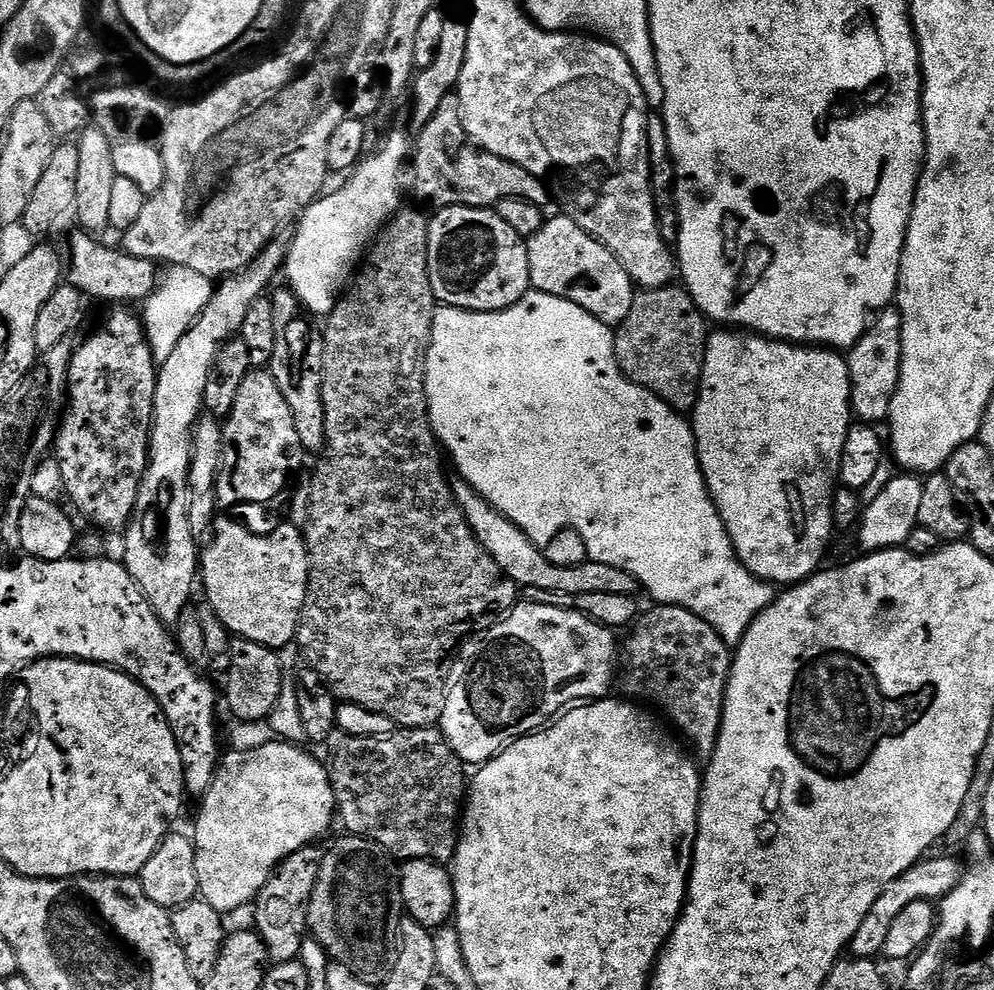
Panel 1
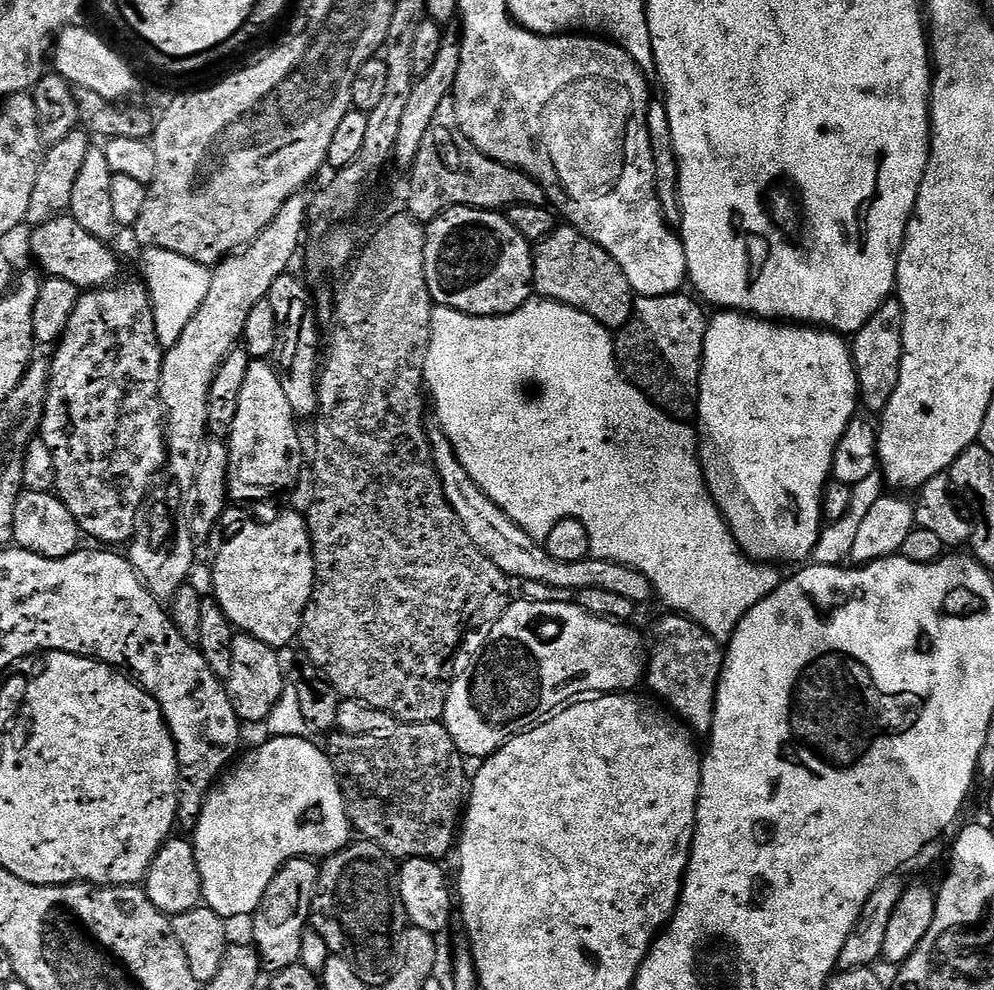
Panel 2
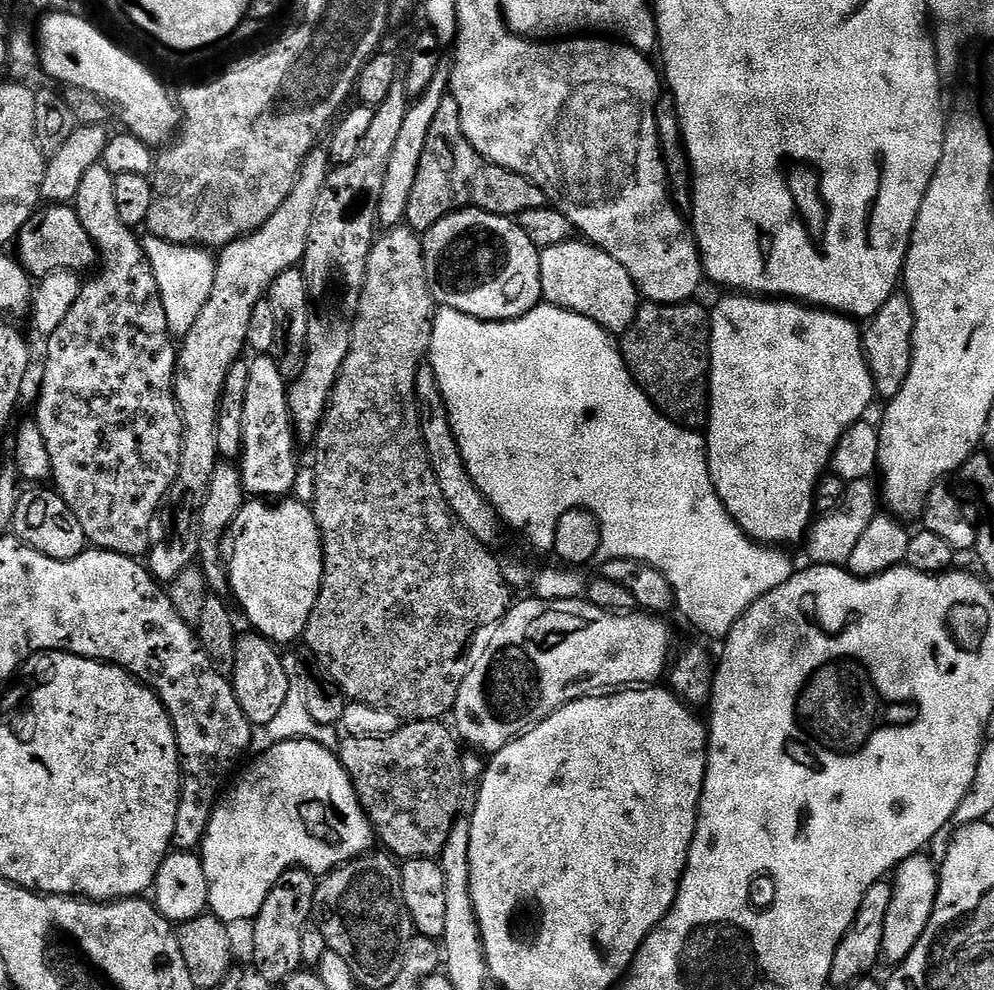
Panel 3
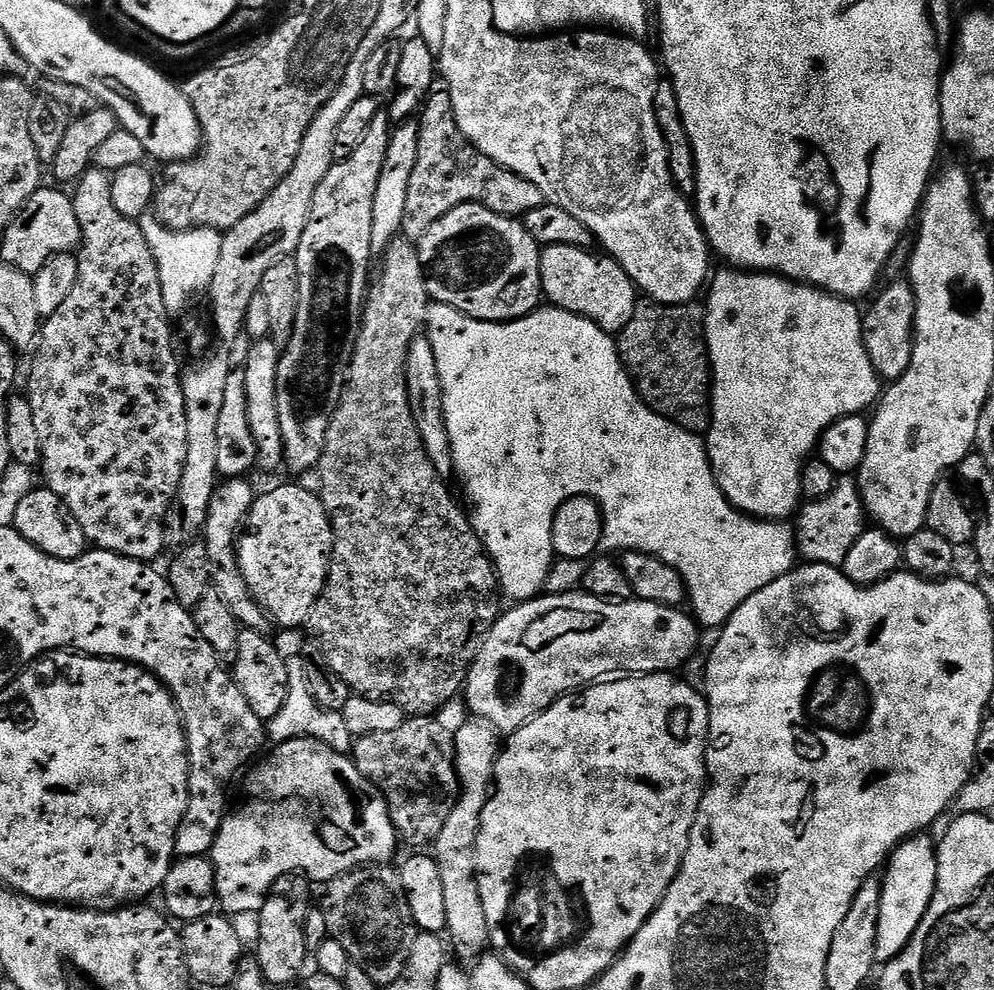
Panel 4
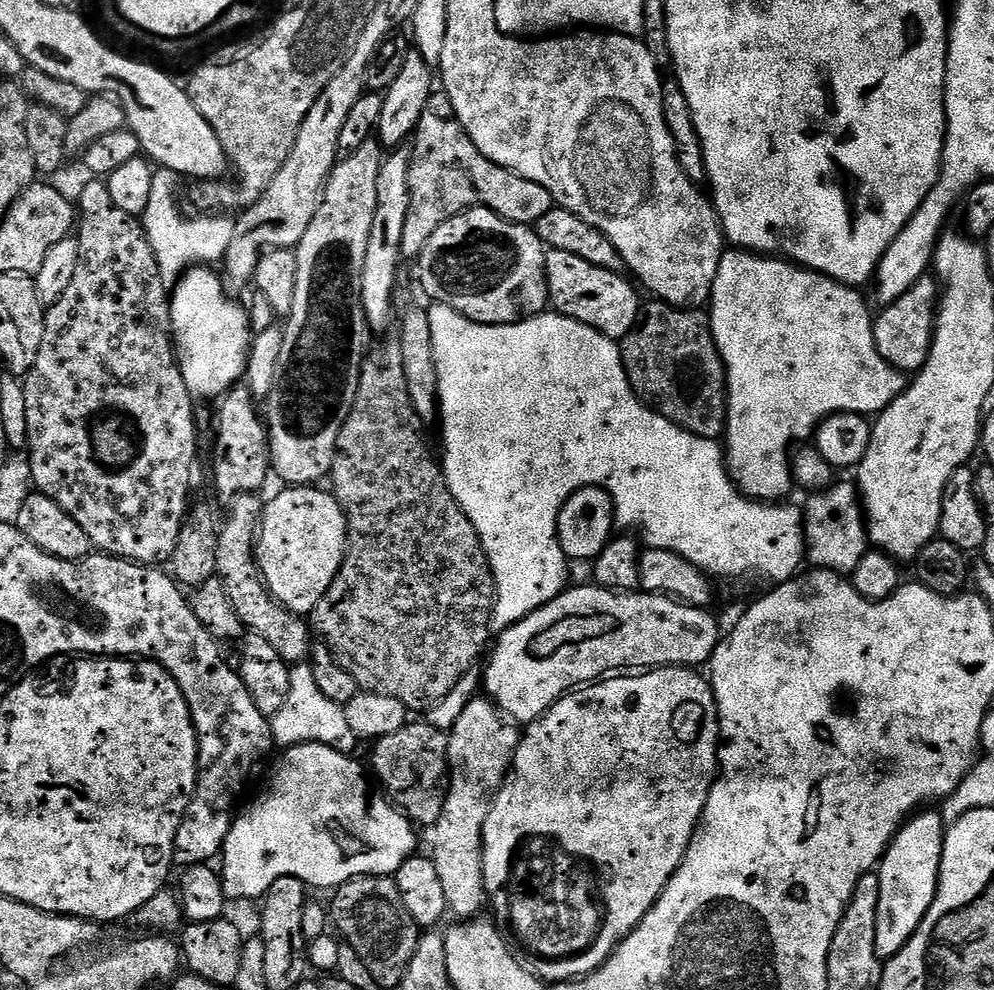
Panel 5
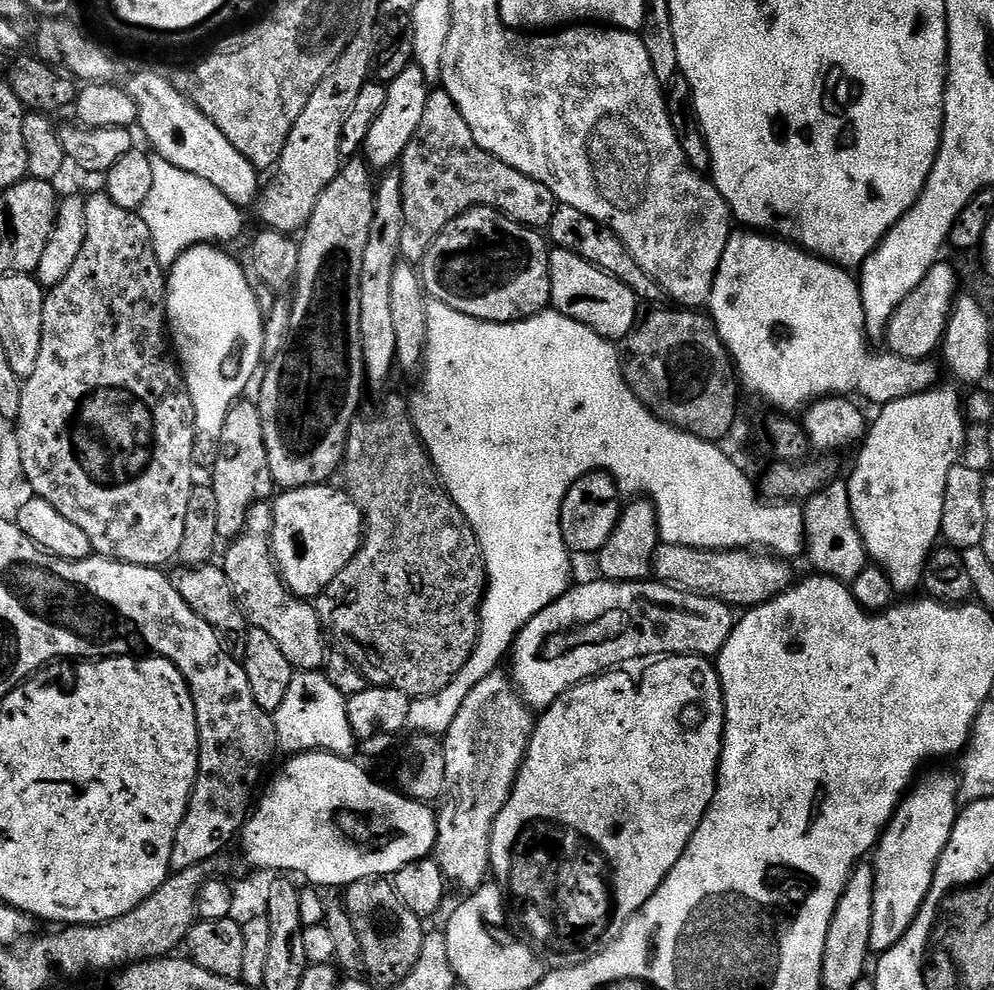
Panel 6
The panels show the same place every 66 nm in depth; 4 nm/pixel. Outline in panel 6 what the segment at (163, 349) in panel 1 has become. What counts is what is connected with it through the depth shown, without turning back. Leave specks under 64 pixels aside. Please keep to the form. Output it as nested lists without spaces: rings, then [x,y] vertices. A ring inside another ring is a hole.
[[[159,158],[153,159],[152,170],[154,182],[139,213],[146,222],[146,230],[150,230],[152,249],[161,268],[171,269],[172,263],[195,244],[215,245],[220,242],[216,240],[232,240],[243,230],[241,205],[230,202],[230,198],[226,198],[222,190],[214,190],[210,182],[202,182],[198,174],[178,170],[178,166]]]

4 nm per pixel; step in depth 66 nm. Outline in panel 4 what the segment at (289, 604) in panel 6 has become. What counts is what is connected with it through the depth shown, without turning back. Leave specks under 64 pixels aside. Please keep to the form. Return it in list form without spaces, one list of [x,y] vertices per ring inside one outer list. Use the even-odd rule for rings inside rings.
[[[228,478],[217,487],[214,498],[208,507],[208,517],[204,523],[202,542],[206,552],[210,554],[210,574],[212,575],[212,588],[226,602],[230,614],[239,622],[241,629],[249,632],[269,631],[270,617],[259,602],[252,597],[252,591],[246,584],[240,569],[240,554],[238,551],[238,537],[245,527],[248,512],[258,495],[257,489],[252,489],[251,479]]]

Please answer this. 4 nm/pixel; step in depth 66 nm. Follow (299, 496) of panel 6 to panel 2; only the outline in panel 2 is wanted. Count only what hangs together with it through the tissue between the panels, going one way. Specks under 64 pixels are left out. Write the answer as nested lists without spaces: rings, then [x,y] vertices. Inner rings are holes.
[[[284,512],[277,520],[272,520],[269,524],[248,524],[245,528],[240,528],[224,545],[220,548],[220,553],[216,556],[216,561],[212,564],[212,588],[214,598],[222,606],[222,610],[226,614],[226,618],[231,622],[233,629],[237,633],[253,636],[258,638],[258,642],[266,642],[266,646],[274,649],[280,649],[291,645],[293,641],[299,637],[300,623],[304,617],[306,606],[312,597],[312,591],[316,585],[316,563],[314,562],[314,554],[312,553],[312,539],[308,533],[308,521],[303,515],[300,516],[296,512]]]

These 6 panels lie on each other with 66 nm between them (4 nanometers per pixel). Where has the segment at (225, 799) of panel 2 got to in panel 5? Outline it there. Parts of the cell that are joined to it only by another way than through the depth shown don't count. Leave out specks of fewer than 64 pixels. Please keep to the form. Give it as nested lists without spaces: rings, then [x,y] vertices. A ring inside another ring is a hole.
[[[306,743],[285,749],[258,798],[235,817],[220,855],[227,899],[258,900],[280,877],[296,877],[311,889],[335,890],[360,876],[394,876],[416,851],[415,825],[385,795],[370,788],[363,768],[341,749]]]

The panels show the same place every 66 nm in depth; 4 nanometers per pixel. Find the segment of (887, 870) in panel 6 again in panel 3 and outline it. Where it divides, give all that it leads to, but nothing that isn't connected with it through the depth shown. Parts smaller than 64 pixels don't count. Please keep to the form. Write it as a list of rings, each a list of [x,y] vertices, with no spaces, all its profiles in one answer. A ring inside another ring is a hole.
[[[917,854],[903,860],[895,869],[895,876],[890,910],[886,910],[886,926],[882,930],[882,950],[880,951],[883,963],[892,964],[891,966],[899,966],[910,954],[910,950],[918,946],[918,938],[922,938],[926,930],[940,889],[937,865],[932,863],[932,857],[927,854]]]

